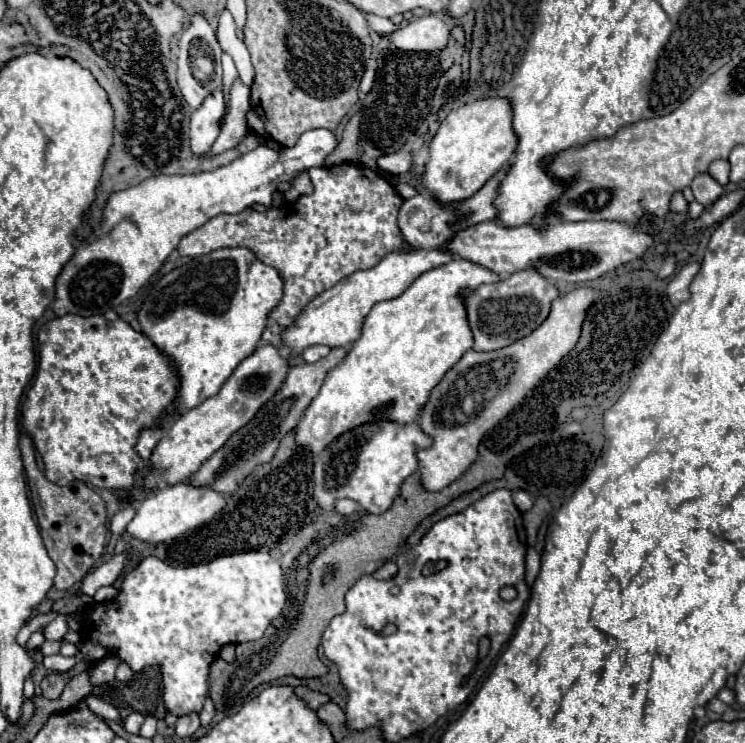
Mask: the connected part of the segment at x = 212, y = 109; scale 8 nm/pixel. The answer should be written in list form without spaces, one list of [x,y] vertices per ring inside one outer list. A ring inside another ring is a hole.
[[[223,84],[217,86],[191,116],[191,146],[195,154],[207,154],[221,132],[221,120],[225,116]]]

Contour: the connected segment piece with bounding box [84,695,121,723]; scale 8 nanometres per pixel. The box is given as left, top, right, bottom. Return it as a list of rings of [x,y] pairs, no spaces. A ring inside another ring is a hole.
[[[89,695],[84,699],[87,702],[89,709],[98,716],[101,716],[101,718],[121,723],[119,711],[115,706],[92,695]]]

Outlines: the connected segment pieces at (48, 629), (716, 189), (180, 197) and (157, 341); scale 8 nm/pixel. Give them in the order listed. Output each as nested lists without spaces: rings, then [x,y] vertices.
[[[55,616],[55,620],[45,626],[43,634],[45,634],[45,638],[59,638],[59,640],[61,640],[61,638],[67,634],[67,630],[69,630],[69,628],[67,628],[65,616]]]
[[[699,174],[691,182],[691,190],[695,194],[695,200],[709,206],[713,200],[717,200],[723,194],[723,186],[719,186],[709,174]]]
[[[323,128],[309,130],[293,148],[283,148],[281,152],[261,144],[229,166],[189,176],[147,178],[141,186],[111,194],[101,216],[101,236],[93,242],[79,244],[73,258],[55,280],[53,312],[57,316],[93,316],[117,308],[127,298],[135,296],[161,268],[163,260],[177,248],[185,234],[197,230],[217,214],[239,214],[253,204],[269,206],[279,182],[291,182],[301,170],[325,166],[325,156],[329,156],[335,146],[337,140],[333,132]]]
[[[225,248],[225,250],[215,250],[211,254],[193,258],[189,264],[171,270],[155,284],[155,288],[149,292],[147,300],[143,302],[141,310],[137,312],[137,320],[141,326],[141,334],[147,336],[159,348],[159,352],[163,352],[173,362],[179,376],[179,386],[177,386],[177,398],[173,402],[173,408],[163,412],[155,422],[155,426],[143,428],[139,432],[135,452],[145,462],[149,460],[155,444],[165,436],[167,422],[179,416],[181,410],[191,410],[201,402],[205,402],[207,398],[215,396],[223,386],[223,382],[237,368],[237,364],[245,360],[249,354],[253,354],[257,342],[261,340],[263,328],[267,324],[269,310],[277,306],[277,302],[281,300],[281,290],[283,290],[283,282],[277,270],[273,270],[271,266],[265,266],[247,248]]]

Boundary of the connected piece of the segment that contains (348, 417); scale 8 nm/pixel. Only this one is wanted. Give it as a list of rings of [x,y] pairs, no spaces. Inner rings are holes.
[[[455,258],[441,268],[423,272],[401,296],[375,304],[363,322],[361,338],[355,340],[345,358],[327,372],[319,394],[303,412],[293,432],[295,442],[317,456],[325,450],[325,446],[333,444],[341,434],[357,426],[379,420],[391,420],[401,426],[415,422],[417,410],[421,410],[425,398],[429,398],[429,390],[433,390],[433,386],[437,386],[437,382],[445,376],[445,370],[449,370],[449,366],[453,366],[453,362],[457,362],[457,358],[473,346],[473,334],[465,318],[465,304],[459,298],[459,290],[499,280],[501,278],[491,270],[481,270],[481,266],[473,266],[473,262]]]

